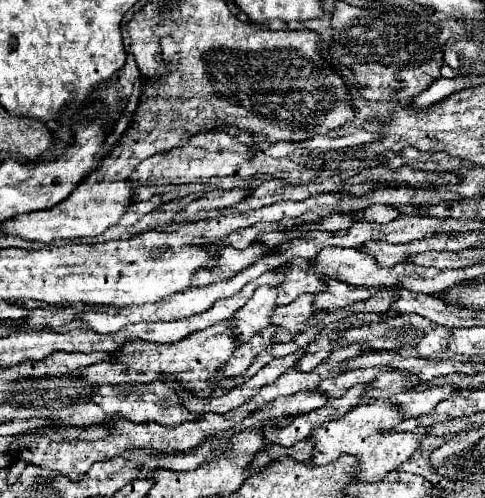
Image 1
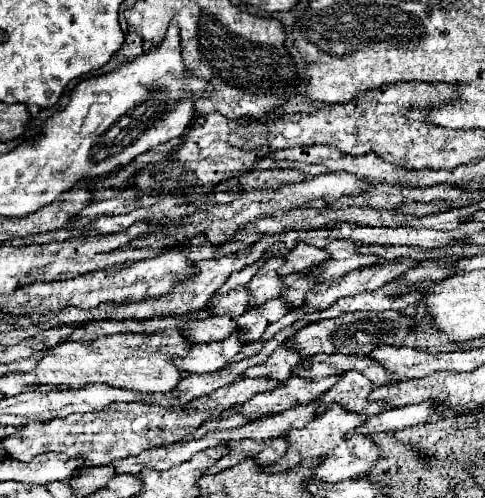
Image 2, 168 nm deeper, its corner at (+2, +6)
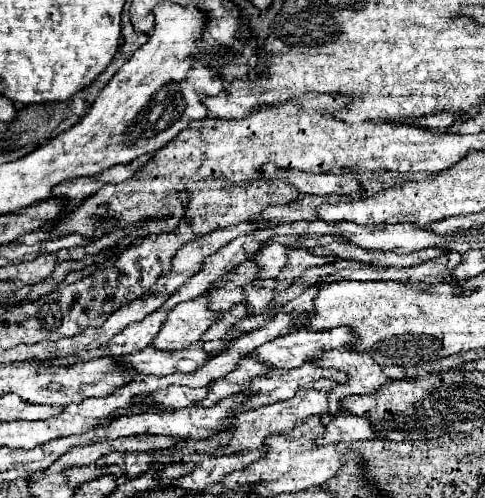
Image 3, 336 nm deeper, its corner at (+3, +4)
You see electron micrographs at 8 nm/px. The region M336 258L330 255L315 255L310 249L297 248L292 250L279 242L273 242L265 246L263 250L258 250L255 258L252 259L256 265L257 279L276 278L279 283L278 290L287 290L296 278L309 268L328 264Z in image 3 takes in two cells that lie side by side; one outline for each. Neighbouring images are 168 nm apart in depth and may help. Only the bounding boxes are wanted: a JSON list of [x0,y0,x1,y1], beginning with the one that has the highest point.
[[252,242,288,279],[276,248,336,290]]

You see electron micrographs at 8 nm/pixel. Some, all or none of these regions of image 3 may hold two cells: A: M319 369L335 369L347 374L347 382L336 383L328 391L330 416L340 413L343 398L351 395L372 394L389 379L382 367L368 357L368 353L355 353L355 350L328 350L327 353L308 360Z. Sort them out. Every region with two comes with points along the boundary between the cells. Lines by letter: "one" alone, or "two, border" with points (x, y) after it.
A: one

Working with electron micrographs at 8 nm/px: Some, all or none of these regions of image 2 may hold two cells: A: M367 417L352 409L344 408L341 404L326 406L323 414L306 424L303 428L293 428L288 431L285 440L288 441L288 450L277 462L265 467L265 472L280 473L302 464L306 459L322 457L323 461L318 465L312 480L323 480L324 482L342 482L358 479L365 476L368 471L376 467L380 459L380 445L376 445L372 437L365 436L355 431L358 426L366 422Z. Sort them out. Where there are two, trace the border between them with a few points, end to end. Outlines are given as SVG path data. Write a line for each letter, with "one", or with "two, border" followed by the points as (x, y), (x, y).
A: one

